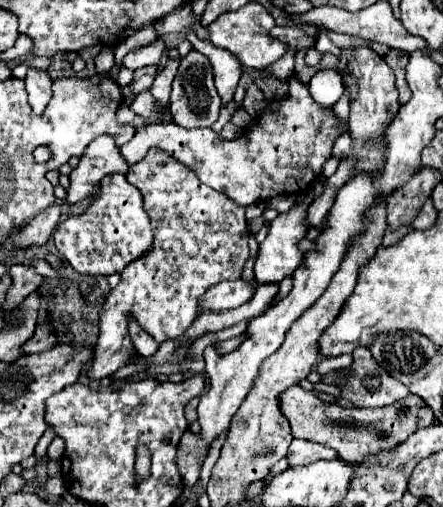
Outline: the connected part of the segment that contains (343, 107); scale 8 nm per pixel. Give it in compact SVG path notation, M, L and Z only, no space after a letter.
M343 81L343 87L345 87L345 93L343 93L343 97L333 105L333 111L337 111L341 123L347 123L347 119L349 119L349 93L347 93L345 81Z

